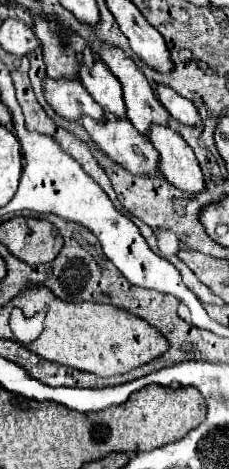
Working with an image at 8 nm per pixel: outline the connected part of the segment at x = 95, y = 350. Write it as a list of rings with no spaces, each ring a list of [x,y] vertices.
[[[30,287],[28,293],[28,317],[38,311],[46,313],[44,331],[28,349],[48,361],[74,367],[78,371],[94,373],[98,377],[112,377],[128,373],[140,365],[162,357],[168,349],[168,341],[156,327],[144,319],[104,303],[66,303],[54,297],[48,289]]]

